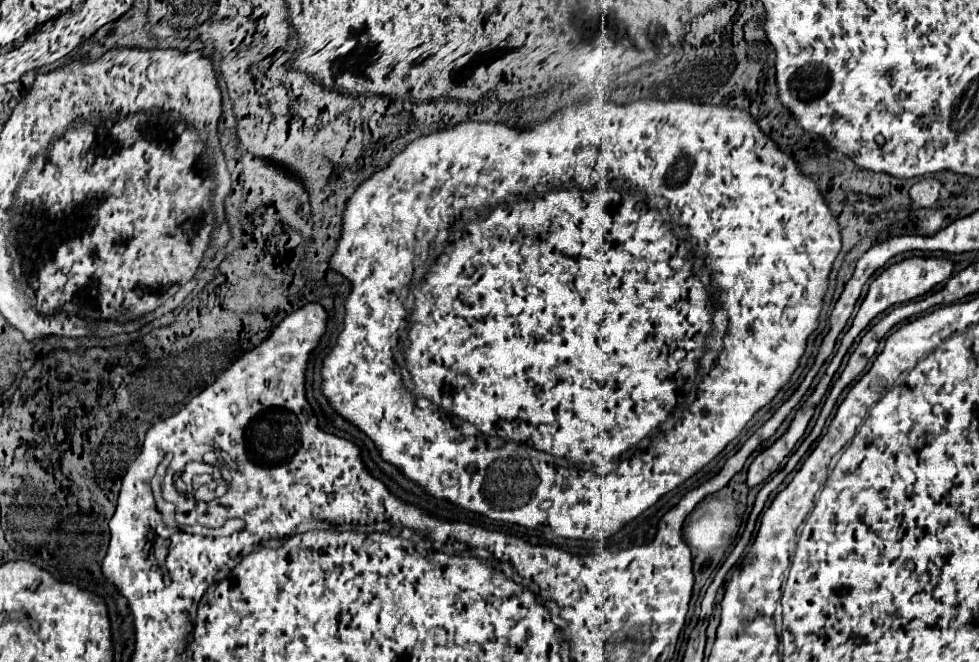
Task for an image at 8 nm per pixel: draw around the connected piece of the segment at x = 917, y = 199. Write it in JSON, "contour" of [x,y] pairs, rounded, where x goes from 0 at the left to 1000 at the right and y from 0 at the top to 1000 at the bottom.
{"contour":[[[940,270],[938,276],[934,276],[927,289],[930,304],[934,313],[946,316],[952,313],[958,304],[958,292],[960,292],[962,279],[956,270]]]}

